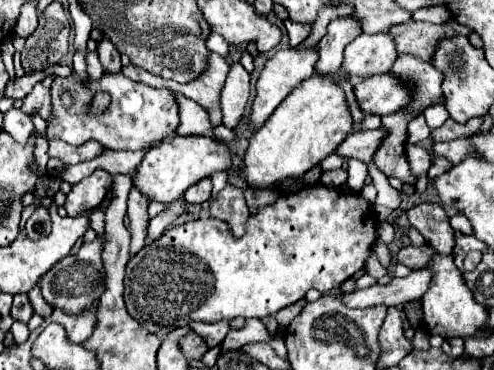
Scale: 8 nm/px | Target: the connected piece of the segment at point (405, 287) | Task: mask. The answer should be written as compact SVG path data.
M422 268L422 270L412 270L406 278L394 278L386 286L370 286L364 290L356 290L352 294L340 296L340 300L348 308L368 308L376 304L386 304L386 306L398 306L406 304L412 300L420 300L422 294L428 290L432 280L432 270Z

